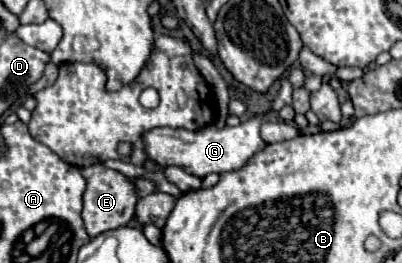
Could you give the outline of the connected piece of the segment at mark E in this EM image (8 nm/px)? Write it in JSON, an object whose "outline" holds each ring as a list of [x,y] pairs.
{"outline":[[[104,164],[88,166],[82,172],[88,180],[88,188],[86,188],[86,194],[84,194],[84,212],[82,212],[88,234],[94,238],[102,232],[126,226],[134,218],[134,206],[136,206],[136,200],[138,200],[138,196],[134,192],[134,184],[124,174],[110,170]]]}

